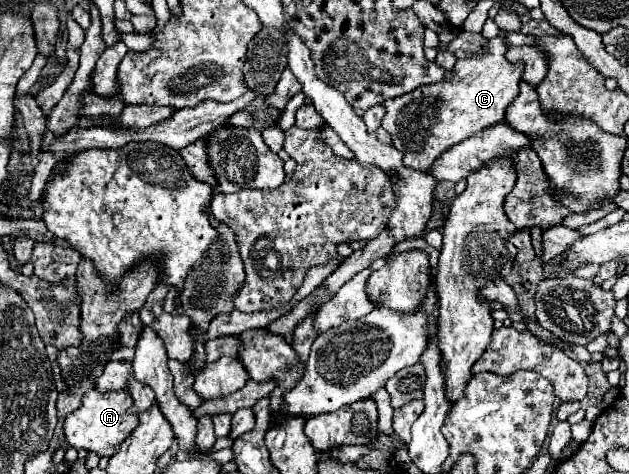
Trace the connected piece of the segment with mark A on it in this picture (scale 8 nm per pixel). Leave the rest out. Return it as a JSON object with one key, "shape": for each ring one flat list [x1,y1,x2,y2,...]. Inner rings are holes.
{"shape":[[92,388,82,398,82,408,68,414,64,422,64,434,68,440,68,446,76,450,92,450,100,456,114,456,120,450,120,444,130,436,130,432,138,426,138,414,130,412,132,398,128,390,114,390,114,392,98,392]]}

